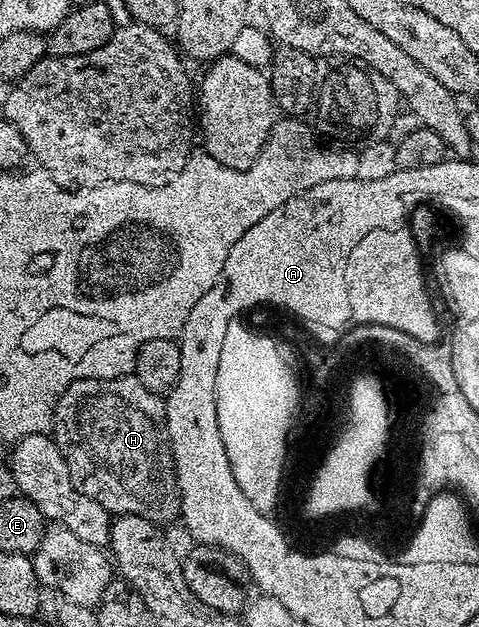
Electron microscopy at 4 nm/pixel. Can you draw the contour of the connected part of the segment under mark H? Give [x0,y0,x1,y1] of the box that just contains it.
[52,373,180,525]

